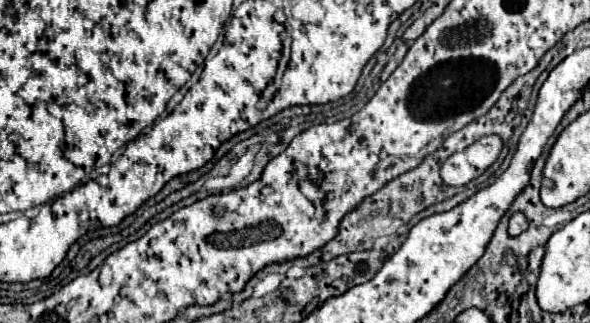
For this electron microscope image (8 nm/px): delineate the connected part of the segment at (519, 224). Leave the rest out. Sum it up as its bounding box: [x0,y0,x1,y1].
[508,212,527,235]

